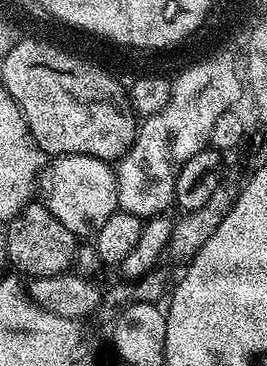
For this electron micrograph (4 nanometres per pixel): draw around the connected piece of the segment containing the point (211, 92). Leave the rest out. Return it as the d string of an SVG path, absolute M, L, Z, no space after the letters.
M218 54L197 59L194 63L197 64L174 76L166 106L162 106L158 114L139 121L134 142L115 165L116 202L121 212L141 218L156 218L159 212L173 207L178 170L182 170L184 163L194 158L198 150L206 147L210 129L220 115L237 107L240 88L242 92L242 76L236 73L235 63Z

